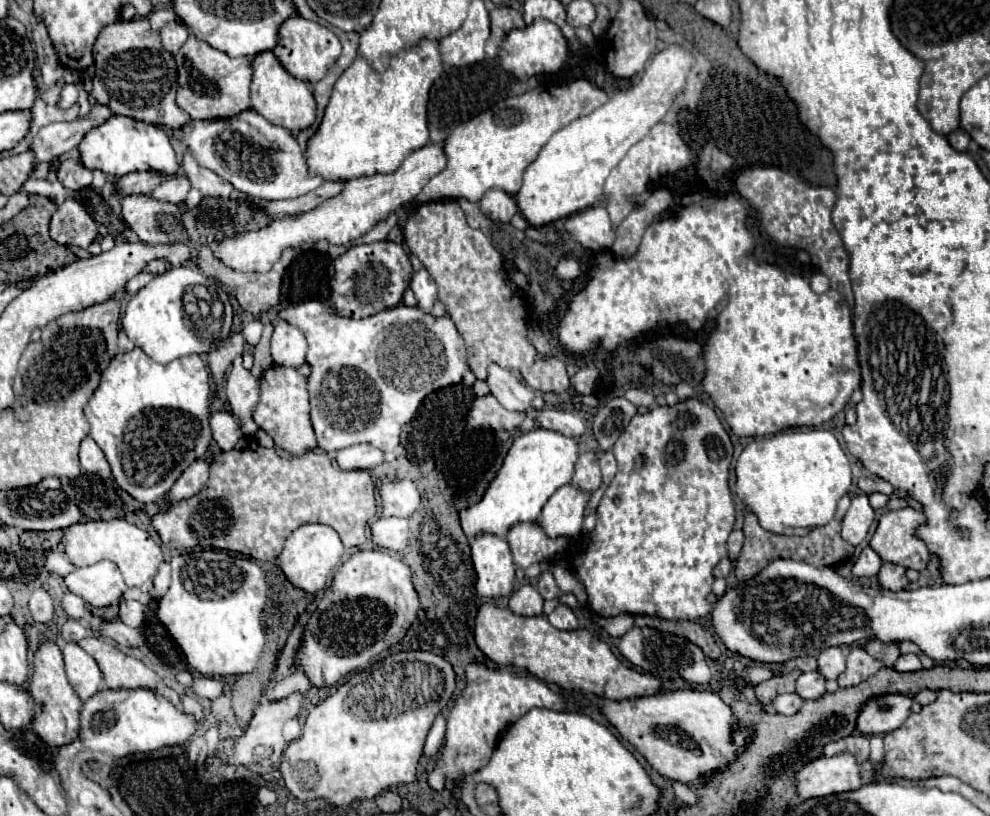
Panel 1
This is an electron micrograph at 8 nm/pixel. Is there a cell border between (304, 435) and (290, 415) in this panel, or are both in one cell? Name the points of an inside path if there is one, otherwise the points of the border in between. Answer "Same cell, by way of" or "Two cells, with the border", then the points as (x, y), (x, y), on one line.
Same cell, by way of (291, 428)

